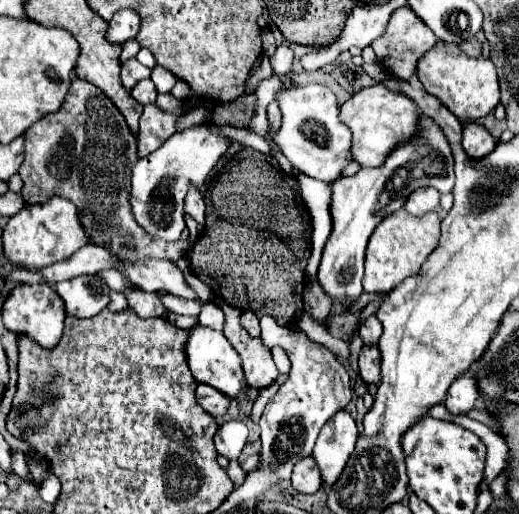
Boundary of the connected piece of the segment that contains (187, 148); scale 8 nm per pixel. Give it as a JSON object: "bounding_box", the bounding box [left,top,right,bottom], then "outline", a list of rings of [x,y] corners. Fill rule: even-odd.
{"bounding_box":[131,125,229,241],"outline":[[[197,125],[183,133],[173,133],[157,151],[139,159],[131,177],[131,209],[135,221],[151,237],[165,241],[177,241],[185,223],[179,223],[179,211],[183,211],[183,199],[189,185],[203,187],[213,177],[213,165],[227,151],[229,141],[215,135],[209,127]]]}

